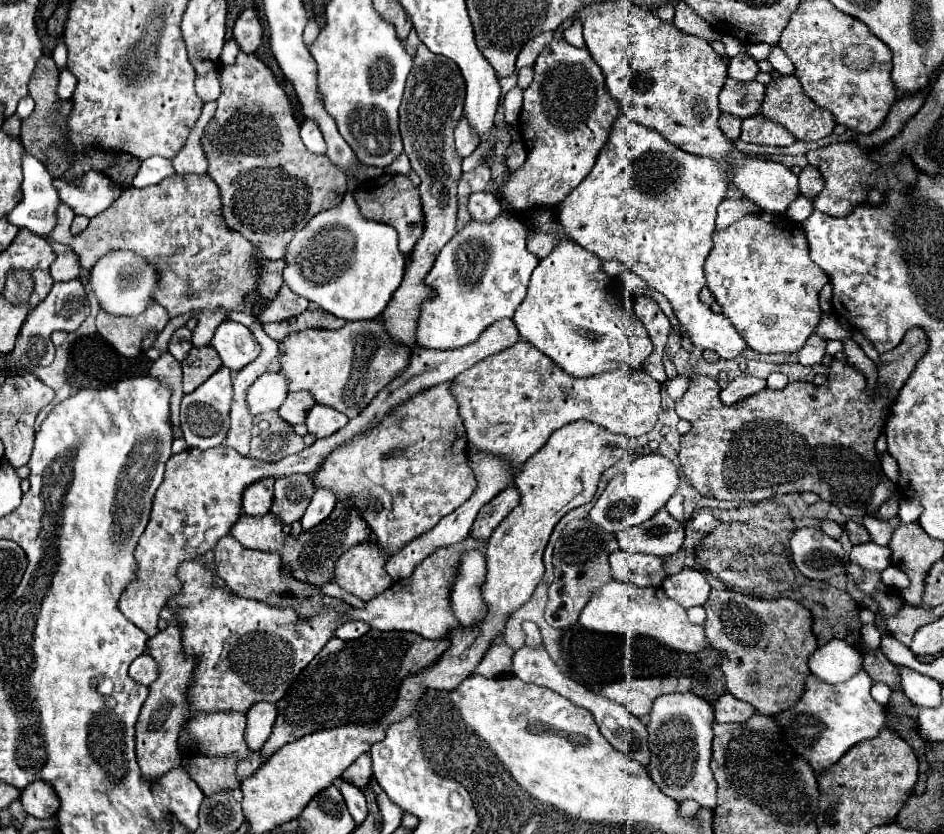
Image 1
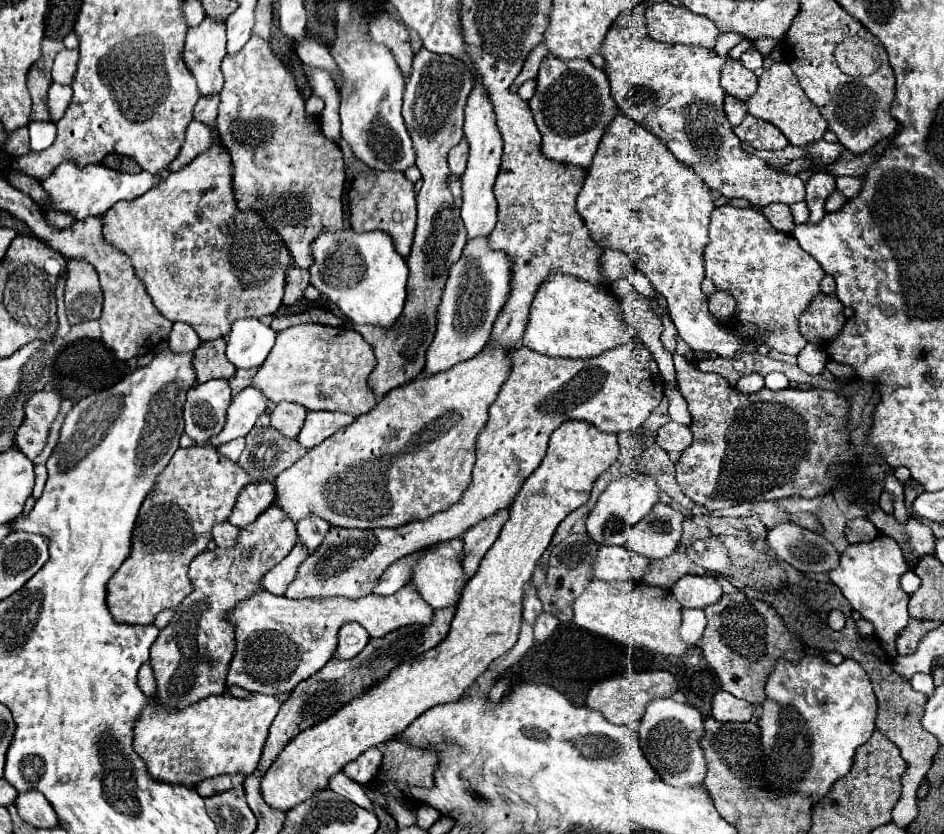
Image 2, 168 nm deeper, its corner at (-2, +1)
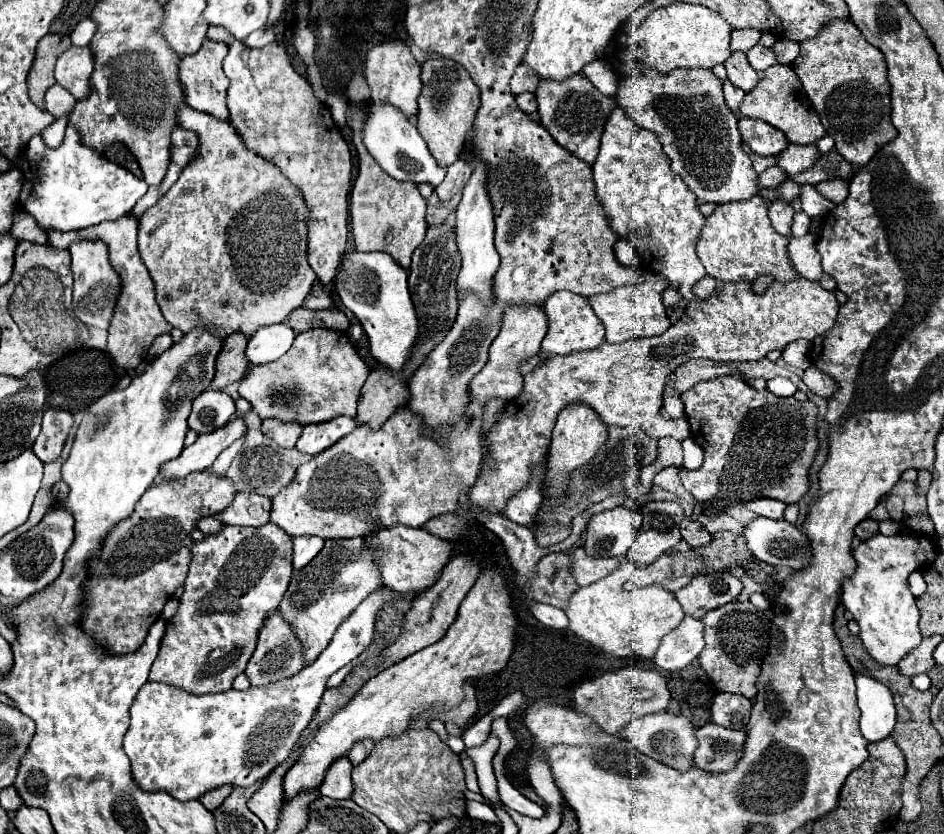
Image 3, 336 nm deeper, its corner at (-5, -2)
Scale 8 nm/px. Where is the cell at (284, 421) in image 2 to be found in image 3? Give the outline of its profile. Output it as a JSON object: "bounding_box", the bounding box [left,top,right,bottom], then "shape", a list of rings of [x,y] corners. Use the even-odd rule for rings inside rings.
{"bounding_box":[261,419,303,447],"shape":[[[265,419],[261,431],[271,437],[281,447],[295,447],[297,439],[303,433],[303,423],[299,421],[279,421],[279,419]]]}

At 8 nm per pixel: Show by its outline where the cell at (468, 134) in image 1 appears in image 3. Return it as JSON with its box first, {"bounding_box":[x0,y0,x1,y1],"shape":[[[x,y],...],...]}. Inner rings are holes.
{"bounding_box":[437,159,473,209],"shape":[[[459,159],[447,167],[447,175],[445,175],[443,183],[437,187],[439,199],[443,201],[445,207],[449,207],[449,209],[457,207],[457,203],[461,199],[461,191],[465,187],[467,179],[471,177],[471,171],[473,169],[465,159]]]}

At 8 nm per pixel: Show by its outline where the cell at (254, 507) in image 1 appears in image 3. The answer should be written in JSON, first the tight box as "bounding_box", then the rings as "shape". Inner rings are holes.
{"bounding_box":[219,493,271,527],"shape":[[[237,493],[235,501],[227,511],[219,513],[219,519],[225,525],[251,525],[259,527],[269,523],[271,499],[257,493]]]}

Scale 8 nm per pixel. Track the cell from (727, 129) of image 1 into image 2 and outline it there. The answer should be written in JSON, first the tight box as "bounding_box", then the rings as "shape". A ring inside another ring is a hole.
{"bounding_box":[724,94,748,126],"shape":[[[730,94],[724,100],[724,110],[726,110],[726,118],[730,120],[732,126],[738,126],[742,122],[742,118],[748,114],[746,112],[746,104],[742,100],[730,96]]]}

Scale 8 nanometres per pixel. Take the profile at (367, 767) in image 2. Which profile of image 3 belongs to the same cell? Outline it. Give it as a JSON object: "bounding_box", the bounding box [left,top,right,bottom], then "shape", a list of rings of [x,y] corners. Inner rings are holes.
{"bounding_box":[349,739,373,767],"shape":[[[367,739],[367,741],[363,741],[363,743],[357,743],[351,751],[349,751],[349,761],[353,763],[353,767],[357,767],[359,763],[363,763],[365,759],[367,759],[367,755],[373,751],[373,743]]]}

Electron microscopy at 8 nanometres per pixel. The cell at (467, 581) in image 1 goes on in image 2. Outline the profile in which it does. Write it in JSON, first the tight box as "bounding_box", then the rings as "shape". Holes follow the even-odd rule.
{"bounding_box":[412,540,464,608],"shape":[[[446,540],[444,544],[434,544],[420,552],[420,558],[412,570],[412,586],[416,592],[432,606],[432,608],[448,608],[456,606],[460,600],[460,592],[464,588],[464,568],[462,568],[462,540]]]}

